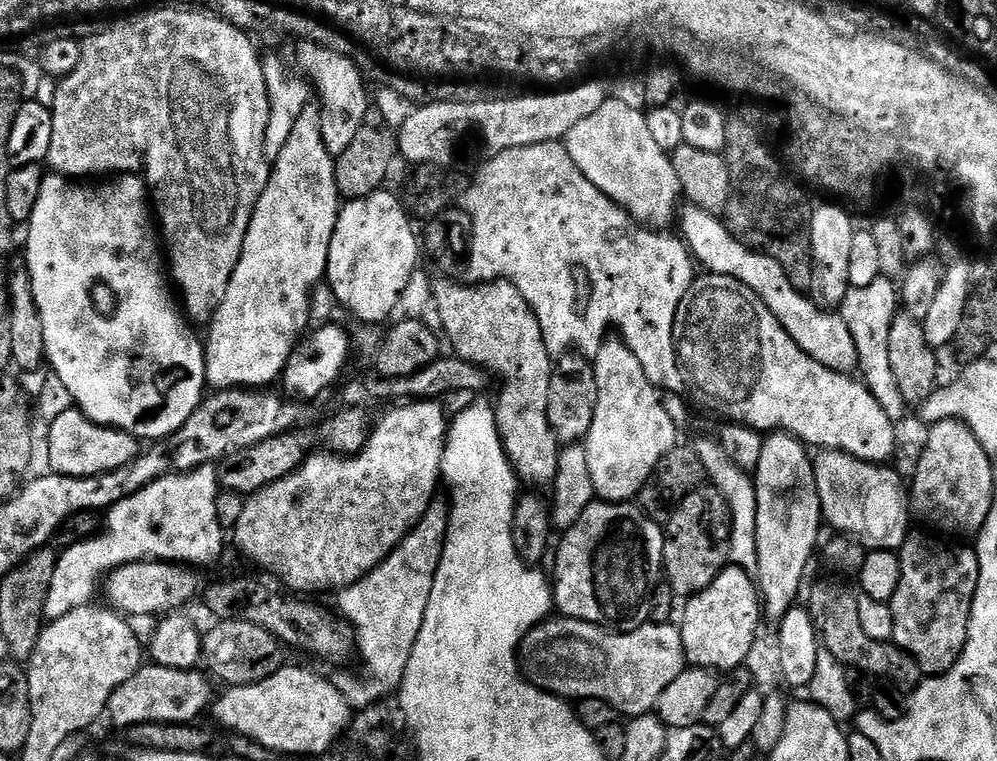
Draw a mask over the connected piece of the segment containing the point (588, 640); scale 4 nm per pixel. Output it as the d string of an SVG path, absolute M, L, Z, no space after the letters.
M557 615L528 631L526 638L520 643L518 655L524 679L529 680L535 688L554 696L563 696L572 702L602 698L602 702L610 702L624 718L649 715L662 698L662 690L666 690L666 686L670 686L670 682L674 682L674 678L678 678L678 674L682 674L686 667L682 634L672 622L649 622L633 632L617 632L569 616Z

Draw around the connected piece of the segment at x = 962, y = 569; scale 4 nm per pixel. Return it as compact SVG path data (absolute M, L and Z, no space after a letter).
M913 531L904 540L904 545L898 549L902 566L902 582L898 582L898 590L890 601L894 614L894 634L891 643L897 644L903 652L909 652L918 662L920 669L924 671L925 677L942 676L958 662L968 641L972 603L974 594L978 590L980 577L980 563L976 557L975 547L968 545L967 548L964 545L967 543L949 542L939 535L931 535Z

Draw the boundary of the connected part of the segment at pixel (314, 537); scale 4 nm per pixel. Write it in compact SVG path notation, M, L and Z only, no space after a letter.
M417 400L415 402L404 402L393 412L388 412L380 421L375 421L371 429L368 445L364 451L354 456L342 456L327 450L320 450L320 453L309 455L294 474L258 490L254 495L247 497L244 501L242 518L238 518L234 535L236 544L244 551L244 556L248 560L253 560L260 568L265 568L268 572L273 572L276 576L281 576L289 584L291 591L296 594L312 594L308 592L320 592L323 588L351 588L353 584L362 579L366 574L370 574L381 562L391 554L396 547L404 541L405 536L416 527L416 524L424 515L426 510L437 499L436 487L442 484L442 469L444 466L444 445L448 443L449 417L444 417L443 403L434 400Z

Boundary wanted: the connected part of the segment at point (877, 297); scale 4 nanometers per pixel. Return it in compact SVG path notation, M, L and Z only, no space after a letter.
M881 275L870 282L870 286L849 287L838 311L850 329L850 338L854 338L860 363L858 372L864 387L870 394L874 394L878 406L886 410L886 418L900 422L910 412L910 405L902 398L902 390L898 390L898 381L894 379L894 369L890 366L890 326L898 314L897 285L889 277Z

